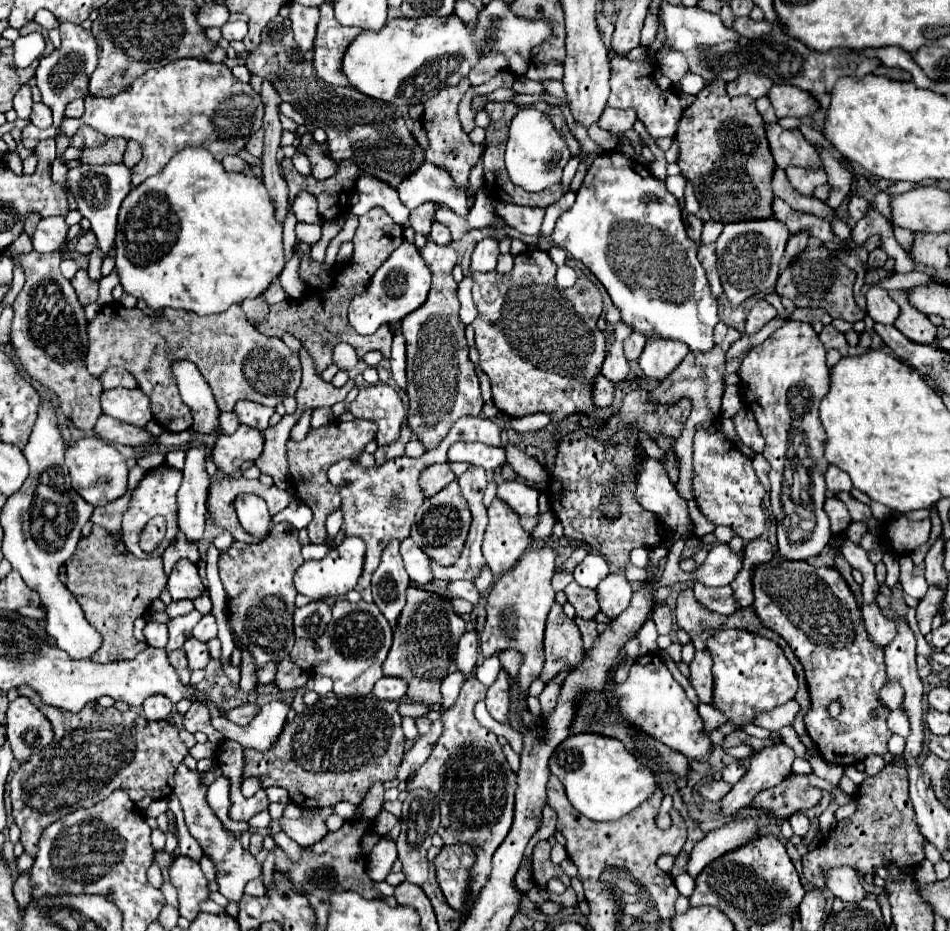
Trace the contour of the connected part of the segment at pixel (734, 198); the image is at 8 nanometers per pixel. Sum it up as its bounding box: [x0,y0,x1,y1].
[677,82,775,222]

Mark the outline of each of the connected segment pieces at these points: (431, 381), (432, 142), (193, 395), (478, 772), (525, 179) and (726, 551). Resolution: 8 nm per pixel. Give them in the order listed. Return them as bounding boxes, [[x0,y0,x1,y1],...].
[[401,240,483,450],[421,78,485,188],[173,362,219,434],[407,676,517,906],[505,108,571,192],[689,544,743,586]]

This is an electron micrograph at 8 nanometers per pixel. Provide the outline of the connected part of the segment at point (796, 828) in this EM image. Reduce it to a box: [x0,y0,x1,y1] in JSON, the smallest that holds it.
[789,812,809,836]

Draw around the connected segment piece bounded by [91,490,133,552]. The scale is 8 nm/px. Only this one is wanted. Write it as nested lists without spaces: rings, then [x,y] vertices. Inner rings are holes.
[[[129,490],[125,496],[117,498],[115,502],[107,504],[107,506],[101,506],[101,508],[95,508],[93,516],[91,516],[91,522],[93,524],[99,524],[103,526],[105,530],[109,530],[109,534],[115,538],[117,542],[117,550],[119,552],[125,552],[125,546],[121,542],[121,518],[123,514],[127,512],[127,506],[129,506],[129,500],[131,500],[131,492]]]

